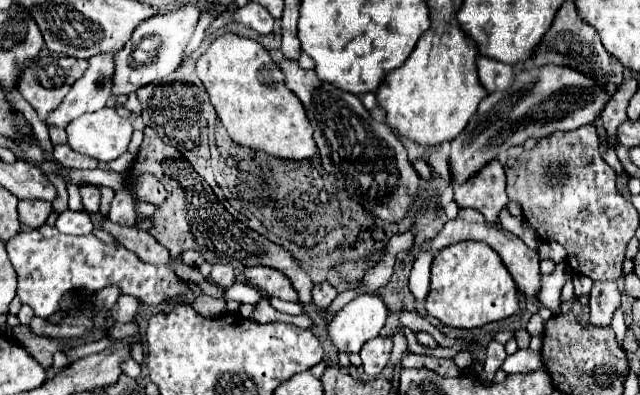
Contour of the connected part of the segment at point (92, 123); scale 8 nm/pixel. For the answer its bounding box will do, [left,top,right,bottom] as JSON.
[67,107,139,161]

